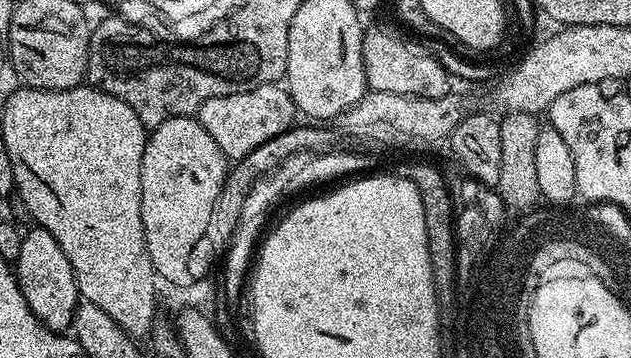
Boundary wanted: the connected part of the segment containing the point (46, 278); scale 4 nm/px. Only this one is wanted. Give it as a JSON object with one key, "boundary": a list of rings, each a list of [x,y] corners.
{"boundary":[[[41,228],[26,230],[20,244],[20,256],[16,263],[18,286],[22,290],[28,308],[42,321],[43,326],[55,332],[66,332],[71,329],[74,313],[80,303],[76,276],[68,256],[56,244],[56,240]]]}

